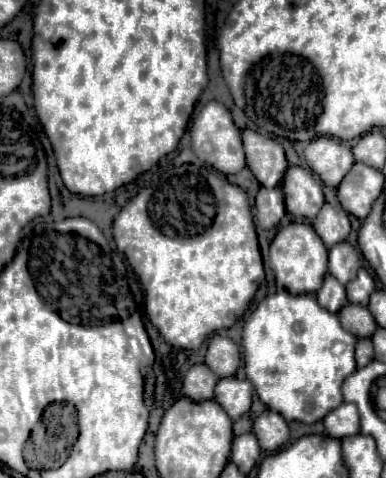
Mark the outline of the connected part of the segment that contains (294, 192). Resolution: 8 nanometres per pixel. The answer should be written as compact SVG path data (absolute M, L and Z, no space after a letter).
M289 166L283 178L285 192L285 208L293 216L303 216L313 220L321 210L325 198L321 190L321 182L313 176L309 168Z

